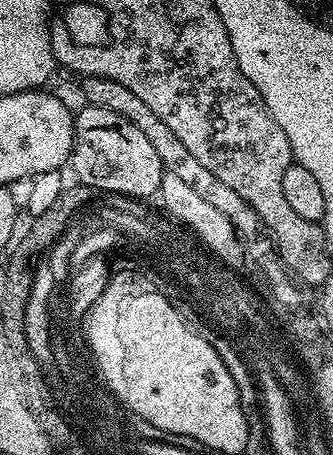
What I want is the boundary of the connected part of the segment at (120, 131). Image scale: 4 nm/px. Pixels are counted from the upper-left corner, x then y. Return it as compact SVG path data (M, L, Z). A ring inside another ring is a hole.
M88 105L82 108L73 120L71 168L77 174L76 182L82 187L92 187L97 193L105 191L137 201L148 195L156 196L161 190L163 168L151 141L147 141L147 137L143 137L127 117L119 117L119 113L111 113L111 109Z

